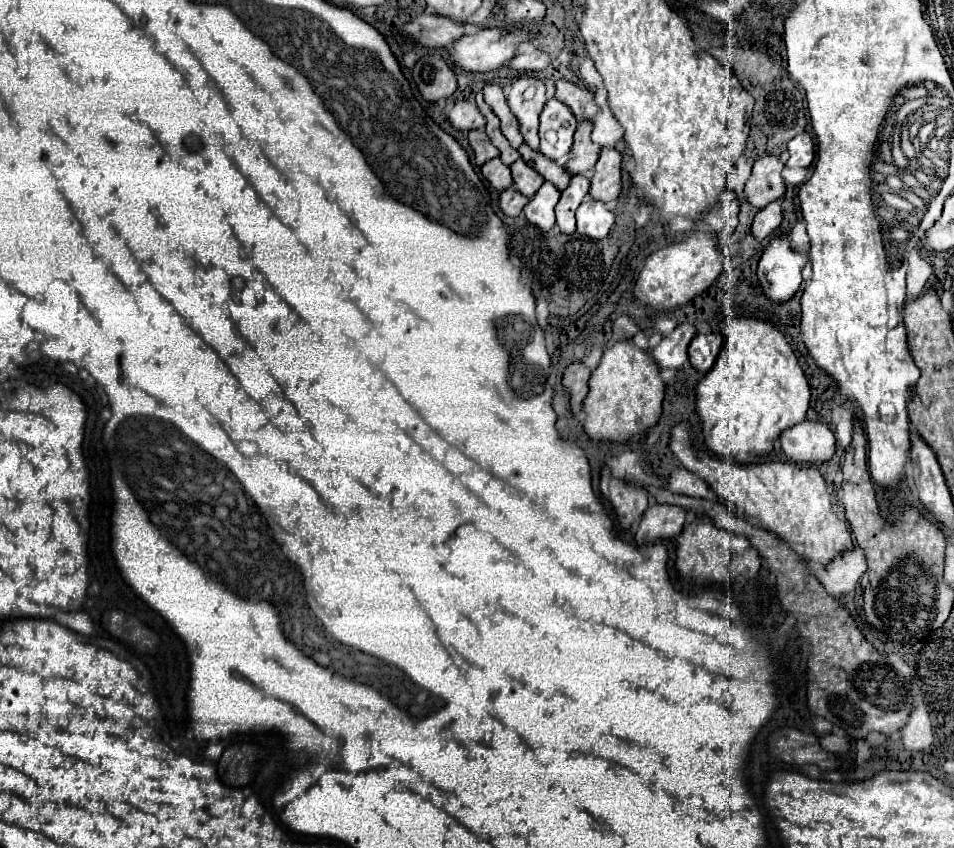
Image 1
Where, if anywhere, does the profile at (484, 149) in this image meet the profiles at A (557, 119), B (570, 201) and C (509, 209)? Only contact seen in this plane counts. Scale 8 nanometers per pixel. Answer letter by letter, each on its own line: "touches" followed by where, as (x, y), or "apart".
A: apart
B: apart
C: apart

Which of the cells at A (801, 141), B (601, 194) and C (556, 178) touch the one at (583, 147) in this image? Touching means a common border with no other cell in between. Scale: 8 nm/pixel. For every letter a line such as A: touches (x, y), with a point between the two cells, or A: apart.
A: apart
B: touches (596, 159)
C: touches (567, 172)

